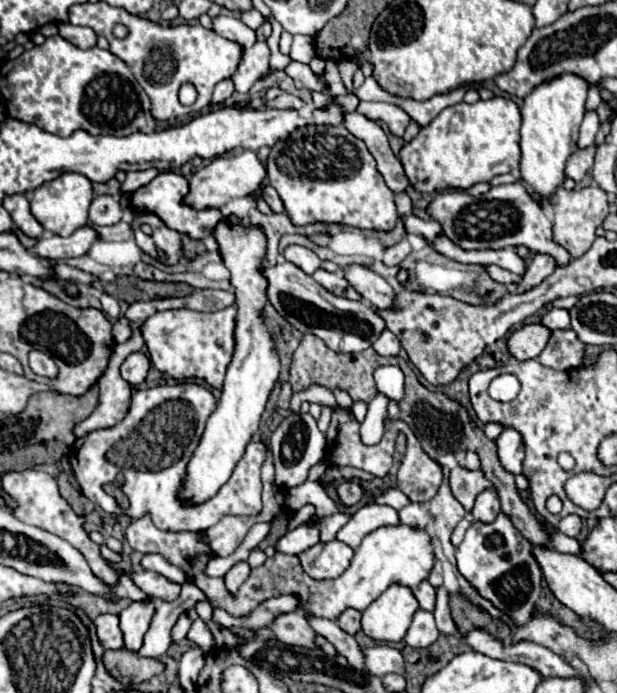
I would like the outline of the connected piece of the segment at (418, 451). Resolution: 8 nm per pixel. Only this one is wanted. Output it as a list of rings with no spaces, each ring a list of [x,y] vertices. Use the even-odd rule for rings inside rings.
[[[397,420],[395,428],[407,436],[407,452],[403,456],[399,474],[397,474],[397,488],[409,496],[411,502],[429,502],[441,484],[441,466],[433,462],[419,442],[411,428],[405,422]]]

